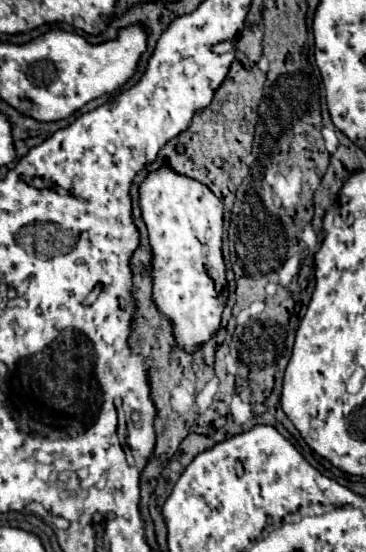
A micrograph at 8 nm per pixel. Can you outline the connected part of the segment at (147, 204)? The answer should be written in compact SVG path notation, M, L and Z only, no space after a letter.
M160 168L142 182L140 208L154 254L156 306L174 322L176 342L186 352L194 352L218 330L228 296L222 260L222 202L204 184Z

